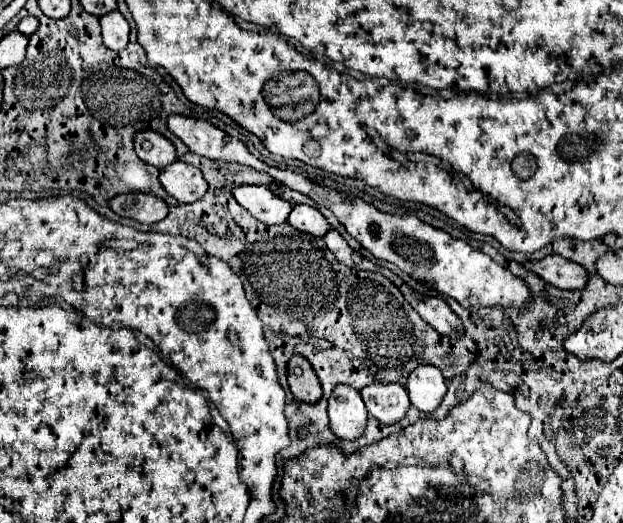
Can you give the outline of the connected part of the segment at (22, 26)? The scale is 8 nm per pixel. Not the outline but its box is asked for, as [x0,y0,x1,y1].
[17,16,39,36]

